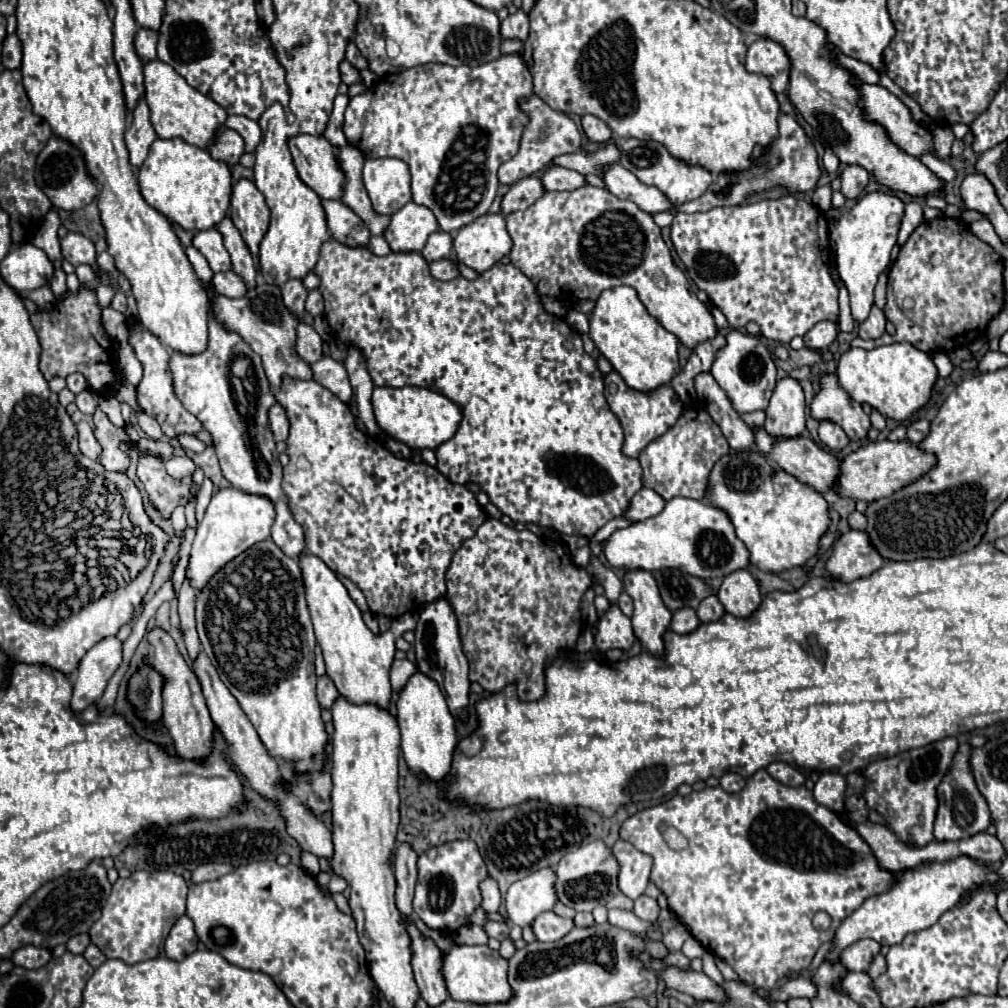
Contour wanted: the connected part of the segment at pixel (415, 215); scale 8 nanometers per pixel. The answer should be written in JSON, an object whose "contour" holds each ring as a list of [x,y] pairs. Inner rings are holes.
{"contour":[[[409,202],[391,216],[383,238],[393,252],[421,252],[427,236],[437,230],[439,224],[435,224],[433,212],[415,202]]]}

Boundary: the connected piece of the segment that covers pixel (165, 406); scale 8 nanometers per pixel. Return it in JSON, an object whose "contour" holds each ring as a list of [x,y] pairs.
{"contour":[[[127,318],[127,326],[129,326],[129,344],[133,346],[139,362],[143,364],[143,380],[137,388],[137,400],[139,400],[139,406],[149,414],[153,416],[161,428],[163,428],[163,434],[169,436],[169,438],[177,438],[181,434],[199,434],[203,430],[203,424],[183,408],[181,400],[177,398],[175,390],[173,390],[173,376],[171,376],[171,368],[169,368],[169,350],[145,328],[141,328],[141,324],[135,320],[135,318]]]}

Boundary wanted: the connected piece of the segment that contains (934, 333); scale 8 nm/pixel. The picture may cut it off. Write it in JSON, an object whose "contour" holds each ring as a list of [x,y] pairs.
{"contour":[[[939,216],[933,220],[921,222],[905,246],[899,250],[899,256],[889,272],[887,282],[887,306],[885,316],[897,328],[895,336],[879,340],[861,340],[851,342],[853,348],[873,350],[875,346],[885,346],[893,342],[909,342],[923,352],[951,352],[957,346],[967,346],[975,338],[983,336],[987,324],[1003,308],[1003,258],[983,240],[979,240],[961,220]]]}

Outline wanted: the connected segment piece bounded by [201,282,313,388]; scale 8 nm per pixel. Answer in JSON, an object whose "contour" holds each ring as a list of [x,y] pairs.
{"contour":[[[201,282],[201,284],[203,284],[205,292],[213,292],[209,304],[211,304],[211,312],[215,314],[215,320],[227,332],[239,334],[251,346],[251,350],[261,356],[265,374],[275,388],[279,388],[283,374],[287,374],[291,378],[299,378],[299,380],[309,380],[313,376],[309,364],[299,360],[299,356],[295,352],[295,326],[299,324],[299,320],[283,306],[281,290],[277,286],[259,284],[257,288],[249,290],[243,298],[227,298],[227,296],[215,292],[213,284],[209,284],[209,282]]]}

